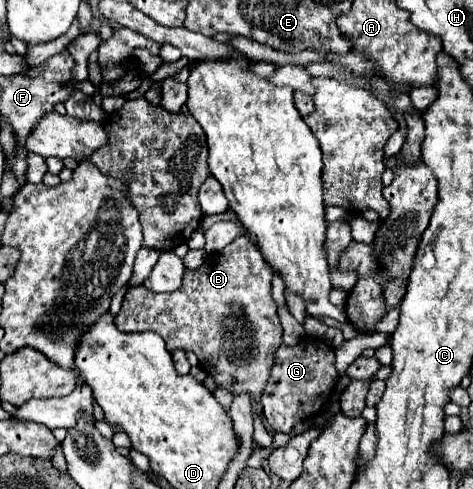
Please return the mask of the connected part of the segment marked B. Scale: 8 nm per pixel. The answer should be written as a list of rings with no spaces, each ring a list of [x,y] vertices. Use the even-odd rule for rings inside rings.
[[[238,236],[224,250],[216,254],[208,254],[200,268],[186,270],[182,286],[174,292],[156,293],[148,290],[146,286],[130,288],[124,296],[120,312],[114,318],[114,324],[122,332],[144,332],[144,330],[158,332],[164,338],[166,348],[170,352],[178,348],[192,350],[198,356],[200,364],[206,368],[206,372],[216,380],[216,386],[226,388],[234,396],[250,394],[252,418],[254,418],[254,442],[258,446],[272,444],[272,436],[264,428],[264,420],[258,414],[258,406],[260,406],[260,394],[264,392],[264,386],[270,378],[270,370],[274,362],[272,356],[282,344],[282,324],[280,324],[280,318],[276,314],[276,304],[270,294],[270,288],[272,288],[270,282],[272,282],[272,268],[266,264],[256,244],[250,242],[248,236]]]

